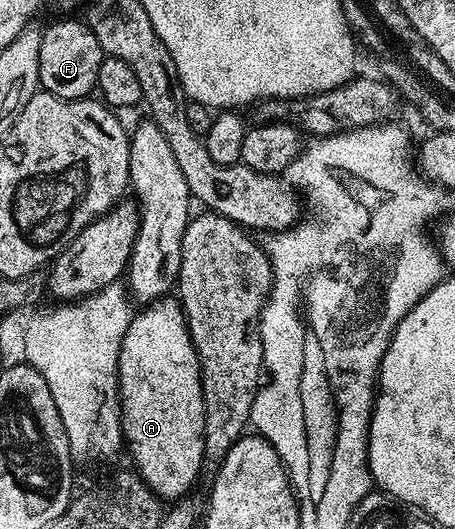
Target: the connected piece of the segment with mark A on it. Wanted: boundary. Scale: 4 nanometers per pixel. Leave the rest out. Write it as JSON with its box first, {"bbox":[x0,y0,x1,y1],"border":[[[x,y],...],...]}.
{"bbox":[118,295,204,499],"border":[[[167,295],[151,301],[142,310],[135,312],[130,319],[130,326],[122,340],[120,355],[118,356],[118,400],[120,402],[120,412],[122,414],[122,436],[125,448],[130,448],[130,453],[134,456],[133,468],[139,477],[145,481],[149,489],[157,493],[159,498],[178,499],[185,496],[194,485],[194,480],[198,477],[198,472],[204,469],[202,456],[204,455],[204,399],[202,398],[202,368],[198,365],[198,352],[194,350],[194,344],[190,338],[190,329],[186,325],[186,313],[182,309],[182,302],[177,296]]]}

